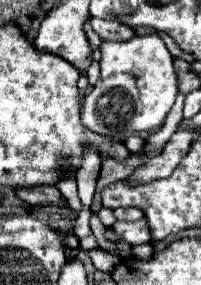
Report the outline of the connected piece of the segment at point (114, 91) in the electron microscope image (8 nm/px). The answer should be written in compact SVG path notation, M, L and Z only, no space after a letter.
M157 33L133 37L129 41L101 45L101 77L85 97L81 109L83 125L99 135L115 137L133 131L159 129L177 97L177 73L173 57Z

